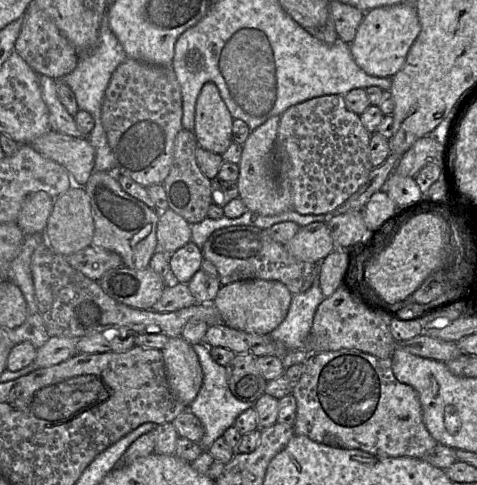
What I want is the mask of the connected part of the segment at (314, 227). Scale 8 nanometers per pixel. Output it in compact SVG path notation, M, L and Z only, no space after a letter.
M314 222L300 227L298 233L285 246L295 258L313 263L320 263L335 249L325 222Z

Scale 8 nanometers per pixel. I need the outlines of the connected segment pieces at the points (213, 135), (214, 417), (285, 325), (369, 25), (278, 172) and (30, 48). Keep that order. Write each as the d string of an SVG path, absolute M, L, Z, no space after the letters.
M211 82L204 84L195 107L193 133L198 146L222 155L233 141L233 120L218 87Z
M205 343L192 345L199 357L203 370L203 383L194 401L189 406L189 411L196 415L203 423L205 434L198 442L204 451L207 451L213 442L223 437L224 432L234 425L236 418L254 405L236 398L230 390L226 368L215 362L210 354L210 348Z
M317 275L307 291L292 295L287 316L269 336L287 351L304 349L315 312L324 299Z
M401 3L364 12L354 40L349 44L356 64L368 75L392 78L404 65L421 25L415 5Z
M341 95L312 98L284 111L280 115L272 169L279 184L291 194L292 209L304 215L327 214L354 194L373 169L369 162L370 136L360 117L346 108Z
M33 1L24 14L21 32L15 50L39 75L62 80L73 72L79 63L79 54L72 43L61 32L53 19Z

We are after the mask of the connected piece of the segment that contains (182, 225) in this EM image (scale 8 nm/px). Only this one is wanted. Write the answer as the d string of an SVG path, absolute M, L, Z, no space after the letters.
M172 209L158 210L158 248L171 254L192 240L192 228L182 216Z

